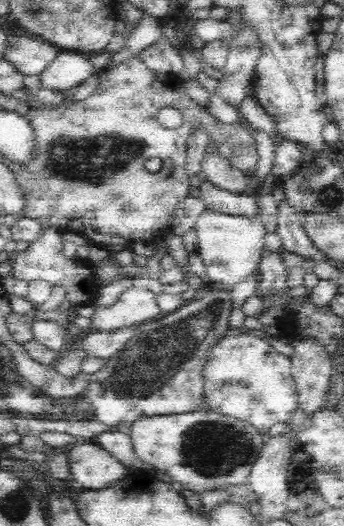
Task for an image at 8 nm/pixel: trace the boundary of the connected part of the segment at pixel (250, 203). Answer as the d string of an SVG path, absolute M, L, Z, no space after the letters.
M204 179L199 189L199 199L204 202L206 209L226 215L243 215L248 216L248 218L258 218L257 201L254 196L224 191Z

